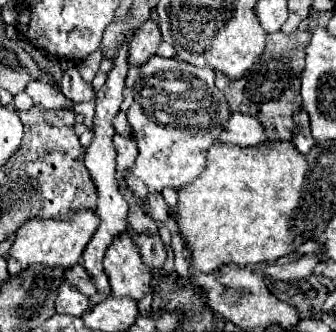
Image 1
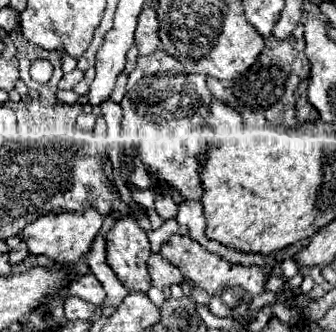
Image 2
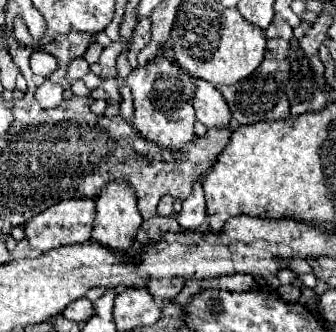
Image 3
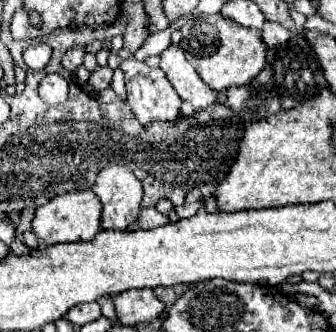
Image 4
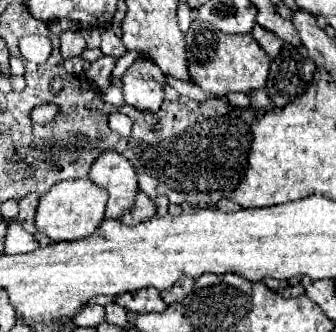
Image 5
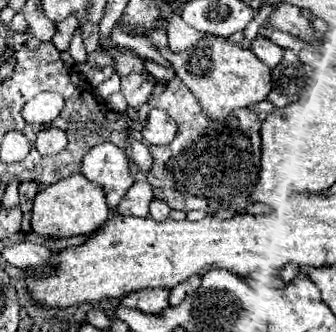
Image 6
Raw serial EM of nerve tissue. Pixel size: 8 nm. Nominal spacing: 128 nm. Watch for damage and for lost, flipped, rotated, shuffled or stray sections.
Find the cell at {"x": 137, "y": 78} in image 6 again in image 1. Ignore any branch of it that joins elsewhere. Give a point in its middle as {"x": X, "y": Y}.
{"x": 177, "y": 115}

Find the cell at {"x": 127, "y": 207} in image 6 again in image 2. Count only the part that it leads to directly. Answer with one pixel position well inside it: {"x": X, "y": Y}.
{"x": 207, "y": 270}

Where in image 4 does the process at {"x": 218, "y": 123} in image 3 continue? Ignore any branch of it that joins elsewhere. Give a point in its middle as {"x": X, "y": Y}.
{"x": 193, "y": 89}

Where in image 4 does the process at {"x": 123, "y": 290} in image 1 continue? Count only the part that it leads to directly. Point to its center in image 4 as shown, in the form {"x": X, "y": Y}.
{"x": 119, "y": 190}

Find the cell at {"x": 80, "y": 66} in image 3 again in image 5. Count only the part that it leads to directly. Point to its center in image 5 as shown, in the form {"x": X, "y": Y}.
{"x": 73, "y": 45}

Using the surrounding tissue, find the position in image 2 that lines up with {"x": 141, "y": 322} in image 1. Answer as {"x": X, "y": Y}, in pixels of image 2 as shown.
{"x": 148, "y": 324}

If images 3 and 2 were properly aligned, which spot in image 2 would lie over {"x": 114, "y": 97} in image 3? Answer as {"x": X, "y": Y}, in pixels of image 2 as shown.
{"x": 106, "y": 96}

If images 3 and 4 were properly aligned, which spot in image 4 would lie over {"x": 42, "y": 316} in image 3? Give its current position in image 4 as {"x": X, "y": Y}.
{"x": 42, "y": 316}

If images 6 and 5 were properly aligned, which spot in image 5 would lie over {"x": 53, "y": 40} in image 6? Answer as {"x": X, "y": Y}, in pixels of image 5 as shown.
{"x": 52, "y": 36}

